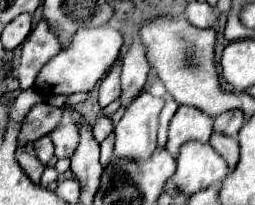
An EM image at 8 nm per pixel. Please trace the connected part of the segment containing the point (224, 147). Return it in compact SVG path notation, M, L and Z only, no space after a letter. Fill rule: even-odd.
M213 132L209 144L227 160L229 168L233 170L235 164L237 164L237 160L239 160L239 144L237 144L237 138L227 138L225 134Z

